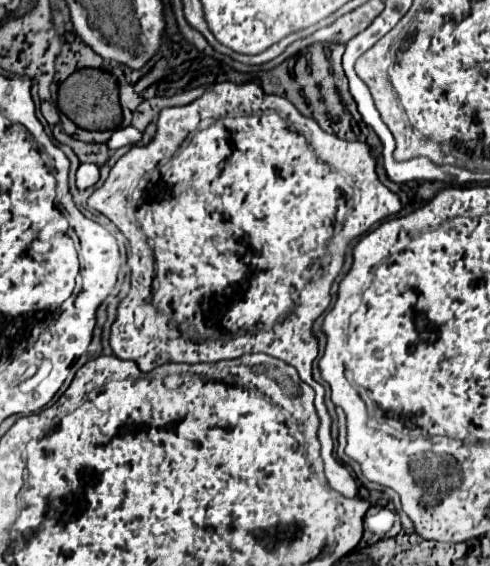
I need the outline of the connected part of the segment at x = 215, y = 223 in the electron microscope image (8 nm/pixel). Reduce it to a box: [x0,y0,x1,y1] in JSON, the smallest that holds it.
[87,82,401,498]

